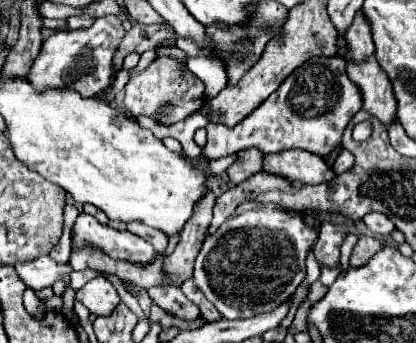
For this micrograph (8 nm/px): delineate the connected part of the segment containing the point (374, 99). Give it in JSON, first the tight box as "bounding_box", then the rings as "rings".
{"bounding_box":[346,55,396,127],"rings":[[[374,55],[366,59],[362,65],[346,63],[346,71],[352,83],[358,85],[362,93],[362,109],[374,115],[384,127],[396,121],[396,97],[392,93],[392,83],[388,75],[378,67],[378,61]]]}

